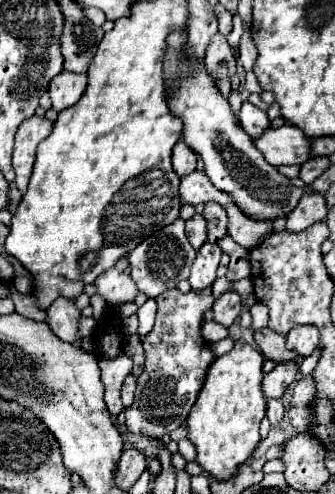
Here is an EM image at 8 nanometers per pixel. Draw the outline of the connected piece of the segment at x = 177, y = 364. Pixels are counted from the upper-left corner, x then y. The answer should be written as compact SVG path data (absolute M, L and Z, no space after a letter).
M211 287L200 291L190 290L186 294L174 288L156 298L156 324L152 332L142 338L146 352L144 372L138 376L134 404L126 408L126 426L130 432L156 438L186 424L186 416L204 384L206 370L214 360L210 344L200 336L200 326L204 322L202 316L212 308L214 301Z

